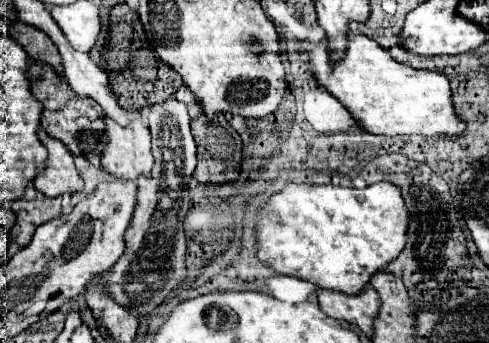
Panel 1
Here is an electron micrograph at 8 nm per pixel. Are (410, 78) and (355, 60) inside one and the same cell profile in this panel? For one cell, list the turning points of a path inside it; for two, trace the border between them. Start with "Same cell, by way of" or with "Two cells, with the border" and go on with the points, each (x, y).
Same cell, by way of (365, 72)

